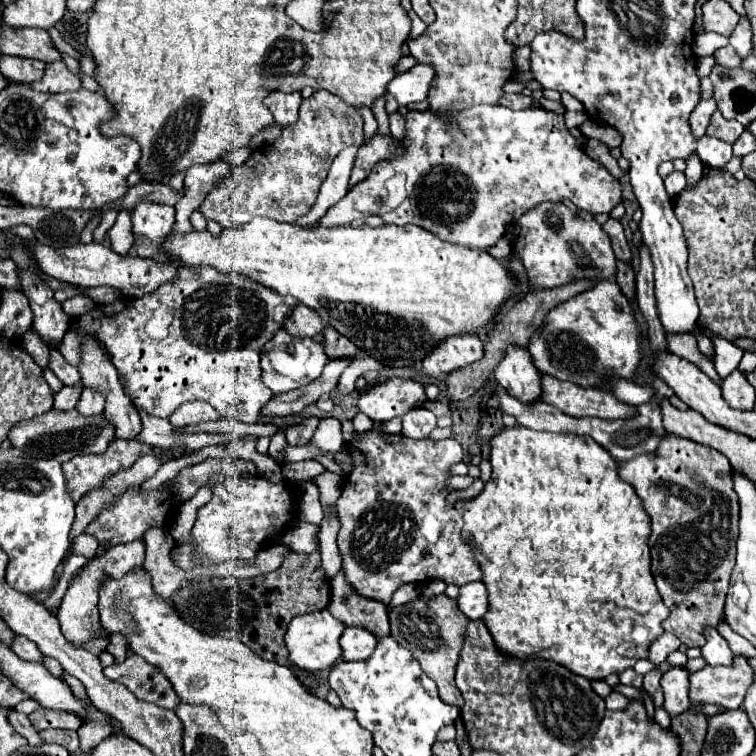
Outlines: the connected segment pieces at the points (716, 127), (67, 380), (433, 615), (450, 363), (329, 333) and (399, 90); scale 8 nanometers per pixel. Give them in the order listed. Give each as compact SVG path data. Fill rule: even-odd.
M716 110L716 112L712 114L712 118L710 118L710 124L708 124L706 134L708 134L708 136L714 136L714 138L718 138L718 140L724 140L724 142L734 144L736 138L742 134L742 130L744 130L744 126L742 126L740 122L726 120L726 118L722 116L722 112Z
M50 350L50 358L48 358L48 368L58 376L58 380L66 386L76 384L80 380L80 374L76 370L76 366L70 366L62 354L58 350Z
M444 594L434 596L432 600L424 600L420 596L414 602L398 606L390 612L390 634L394 636L394 640L406 646L414 654L414 658L418 658L422 670L436 682L442 702L454 704L458 708L462 708L462 696L454 684L454 672L460 658L466 626L468 620L458 610L456 600L450 600Z
M460 334L442 342L432 354L422 360L422 370L428 376L440 378L460 370L484 356L482 340L476 334Z
M328 326L324 330L324 352L330 358L356 358L360 350L348 338L344 338L334 328Z
M416 64L408 72L398 74L388 84L388 92L398 100L400 106L410 106L410 104L422 102L428 96L428 88L432 80L434 80L432 66Z

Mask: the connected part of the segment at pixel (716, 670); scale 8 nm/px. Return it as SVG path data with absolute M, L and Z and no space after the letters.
M736 656L732 666L706 666L690 674L690 704L740 708L752 678L754 670L744 656Z

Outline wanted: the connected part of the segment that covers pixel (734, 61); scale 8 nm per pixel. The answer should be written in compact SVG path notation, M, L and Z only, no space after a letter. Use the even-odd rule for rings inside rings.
M724 46L716 52L716 62L726 68L738 68L742 64L742 56L732 46Z

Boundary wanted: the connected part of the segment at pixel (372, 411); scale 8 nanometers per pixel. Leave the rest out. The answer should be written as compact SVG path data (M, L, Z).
M390 378L372 386L358 398L358 410L374 422L386 422L402 416L426 402L424 386L406 378Z

